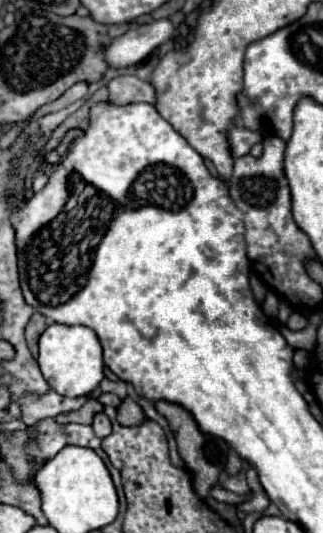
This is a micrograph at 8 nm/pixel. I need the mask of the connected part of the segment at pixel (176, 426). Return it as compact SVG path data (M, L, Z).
M160 400L156 402L156 410L168 420L176 442L178 442L178 452L192 476L192 488L200 498L206 498L212 490L212 486L220 478L220 468L210 464L202 452L204 444L204 434L196 426L194 418L190 416L188 410L184 410L178 404Z

